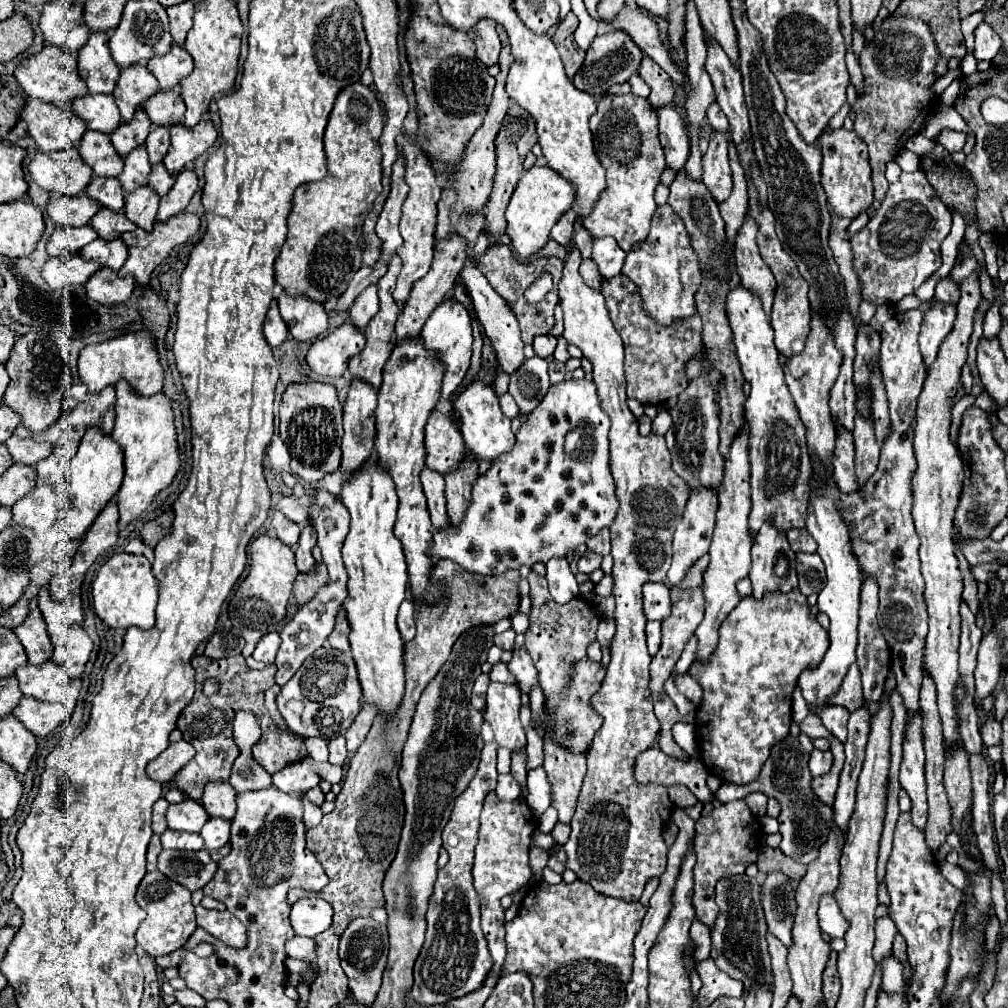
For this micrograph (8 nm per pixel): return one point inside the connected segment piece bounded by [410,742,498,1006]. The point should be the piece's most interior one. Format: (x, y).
(454, 961)

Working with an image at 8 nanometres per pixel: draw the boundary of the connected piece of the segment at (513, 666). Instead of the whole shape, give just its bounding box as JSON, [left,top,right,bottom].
[506,646,538,692]

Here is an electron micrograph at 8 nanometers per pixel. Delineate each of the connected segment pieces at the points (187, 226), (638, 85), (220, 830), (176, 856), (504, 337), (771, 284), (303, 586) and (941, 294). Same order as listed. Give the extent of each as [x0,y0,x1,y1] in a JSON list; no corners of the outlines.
[[118,212,200,286],[630,74,650,98],[200,818,230,850],[156,850,216,892],[458,264,524,374],[734,216,776,316],[294,562,328,606],[934,276,958,304]]

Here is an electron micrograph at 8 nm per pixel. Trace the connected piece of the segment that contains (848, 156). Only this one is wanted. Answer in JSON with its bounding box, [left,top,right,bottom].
[818,126,874,220]

